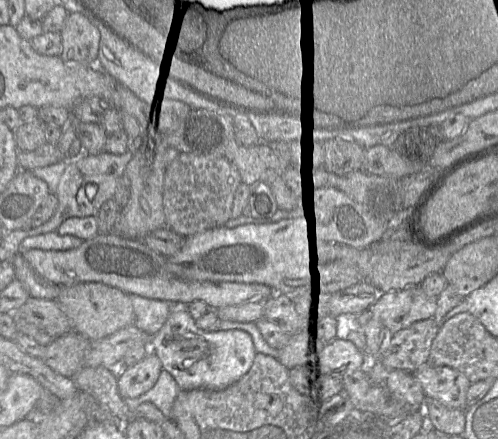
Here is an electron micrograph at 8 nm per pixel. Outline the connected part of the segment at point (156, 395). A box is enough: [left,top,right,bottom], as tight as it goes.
[123,369,182,419]

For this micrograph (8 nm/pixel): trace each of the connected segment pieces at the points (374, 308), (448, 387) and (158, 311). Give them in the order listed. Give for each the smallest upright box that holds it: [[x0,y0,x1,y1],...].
[[368,285,437,334],[413,363,470,409],[130,294,174,337]]

